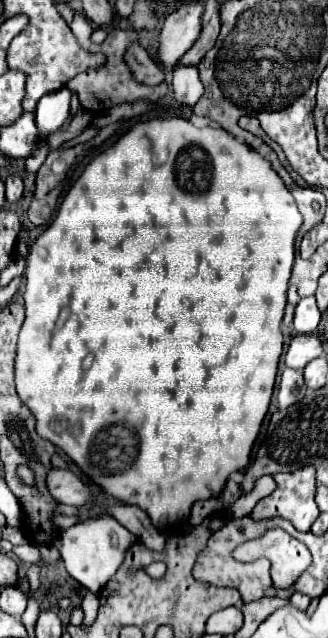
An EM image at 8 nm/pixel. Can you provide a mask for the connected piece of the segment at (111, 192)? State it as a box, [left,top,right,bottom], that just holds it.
[16,118,302,530]

